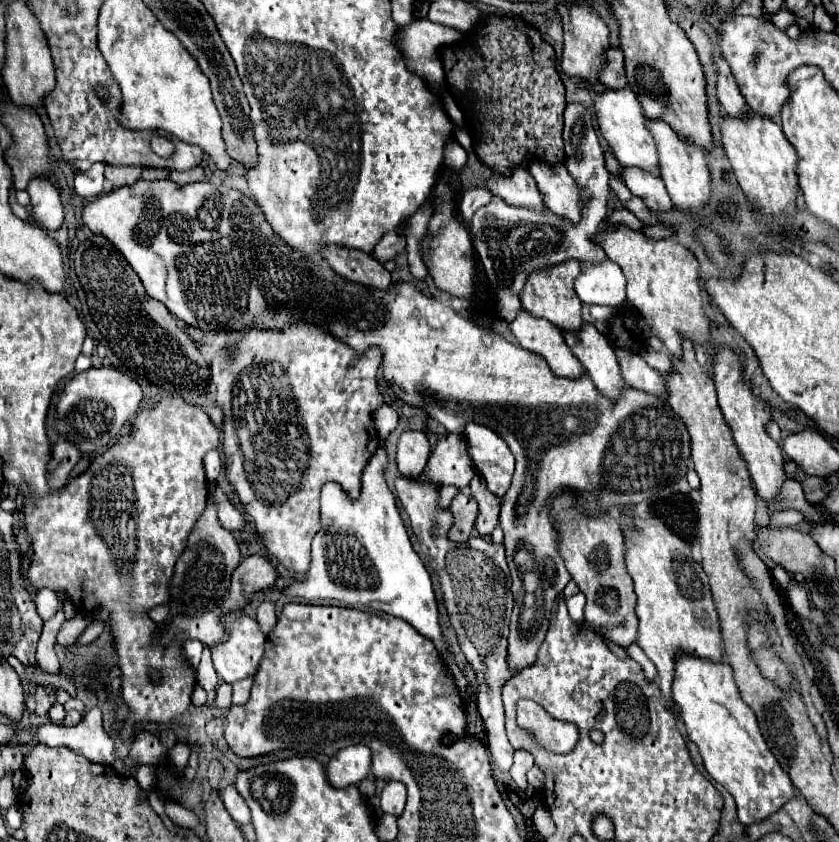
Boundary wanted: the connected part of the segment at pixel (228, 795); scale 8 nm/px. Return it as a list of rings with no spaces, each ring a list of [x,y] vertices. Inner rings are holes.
[[[228,785],[228,787],[222,791],[222,801],[224,801],[228,813],[232,815],[232,819],[234,819],[238,825],[246,825],[246,823],[252,821],[252,819],[250,819],[250,809],[248,809],[248,805],[244,803],[242,795],[236,791],[234,785]]]

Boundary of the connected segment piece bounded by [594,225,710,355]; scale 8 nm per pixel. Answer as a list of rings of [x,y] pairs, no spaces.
[[[602,227],[594,235],[594,243],[602,247],[606,257],[620,265],[620,269],[626,275],[626,295],[628,301],[636,307],[636,311],[644,317],[644,321],[650,325],[652,333],[666,345],[670,355],[680,355],[680,335],[688,335],[694,345],[702,345],[710,341],[710,319],[702,311],[702,293],[700,293],[700,267],[692,251],[688,251],[684,245],[680,245],[676,239],[648,239],[642,231],[632,231],[630,227]]]

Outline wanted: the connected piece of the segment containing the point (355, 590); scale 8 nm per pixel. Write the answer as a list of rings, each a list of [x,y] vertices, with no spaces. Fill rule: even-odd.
[[[378,449],[364,469],[362,493],[358,499],[344,495],[344,491],[340,491],[336,483],[322,487],[322,531],[314,537],[314,541],[322,541],[322,547],[314,549],[314,559],[304,579],[290,583],[282,589],[282,593],[292,598],[303,598],[305,602],[336,599],[348,607],[376,605],[380,609],[384,607],[384,611],[388,611],[388,605],[392,605],[392,601],[398,601],[400,613],[392,615],[408,621],[418,633],[422,633],[436,645],[442,657],[446,657],[450,645],[444,639],[438,623],[434,587],[422,559],[412,549],[406,527],[396,509],[396,499],[384,483],[386,465],[386,451]]]

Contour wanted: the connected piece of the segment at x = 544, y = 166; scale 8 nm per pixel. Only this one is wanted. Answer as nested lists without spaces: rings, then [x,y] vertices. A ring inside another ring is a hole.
[[[532,159],[532,163],[528,163],[528,171],[538,185],[544,205],[556,215],[566,217],[572,223],[578,223],[582,213],[580,189],[566,171],[566,167],[564,165],[548,167],[548,163],[540,163],[540,159]]]

